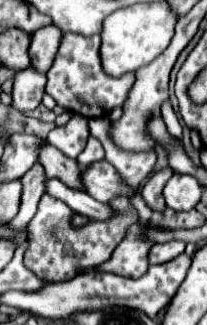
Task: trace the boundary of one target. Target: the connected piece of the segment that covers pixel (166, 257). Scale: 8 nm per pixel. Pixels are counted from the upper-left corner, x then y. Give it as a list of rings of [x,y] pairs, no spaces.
[[[169,241],[169,243],[161,243],[161,245],[153,245],[149,251],[149,265],[167,263],[167,261],[175,259],[177,255],[181,255],[183,251],[185,251],[183,241]]]

